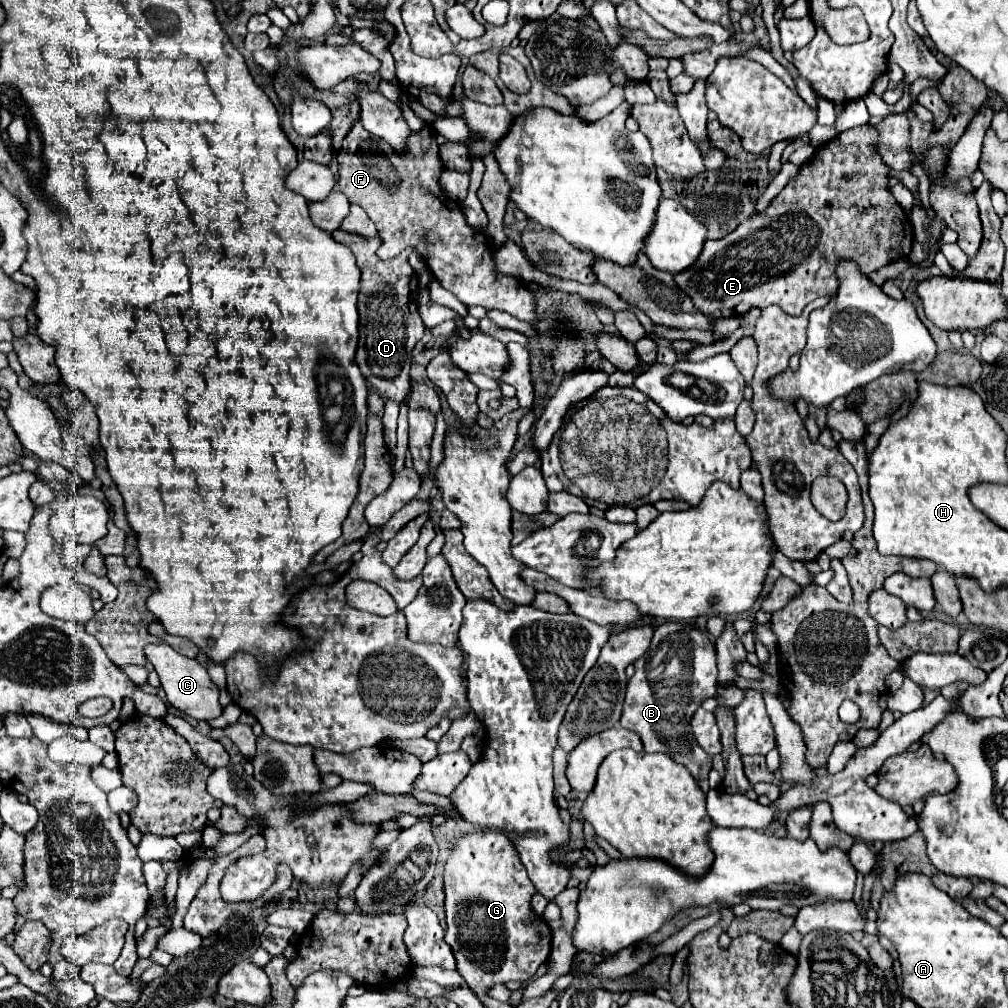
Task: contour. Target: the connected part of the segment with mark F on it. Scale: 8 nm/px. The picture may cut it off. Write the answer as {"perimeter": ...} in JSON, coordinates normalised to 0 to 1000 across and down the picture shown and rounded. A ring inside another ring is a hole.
{"perimeter":[[[353,120],[351,126],[347,128],[345,136],[341,138],[339,150],[335,152],[335,162],[337,162],[337,180],[335,188],[345,195],[347,201],[357,203],[365,215],[371,219],[375,225],[375,233],[379,237],[379,243],[375,247],[375,255],[379,257],[389,257],[393,255],[399,247],[407,245],[413,251],[419,253],[423,259],[425,267],[429,269],[431,277],[444,287],[448,293],[452,293],[460,303],[478,303],[482,307],[498,307],[506,313],[510,313],[516,318],[530,320],[530,301],[532,295],[526,291],[512,275],[496,275],[490,269],[490,259],[488,259],[488,245],[484,243],[484,237],[478,229],[470,229],[464,221],[462,215],[456,207],[456,203],[440,193],[440,189],[435,184],[435,176],[440,170],[438,158],[435,156],[435,142],[431,138],[431,130],[423,122],[423,126],[417,132],[409,132],[405,136],[405,150],[395,154],[375,136],[367,136],[363,128],[359,128],[359,122]]]}

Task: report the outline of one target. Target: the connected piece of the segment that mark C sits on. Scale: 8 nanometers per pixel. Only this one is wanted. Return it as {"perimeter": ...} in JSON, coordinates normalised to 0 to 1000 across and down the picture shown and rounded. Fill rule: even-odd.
{"perimeter":[[[149,638],[143,642],[143,650],[147,658],[153,662],[153,666],[159,672],[159,682],[165,688],[165,693],[171,701],[175,701],[179,707],[185,707],[192,713],[212,713],[220,707],[220,701],[216,697],[216,682],[210,678],[204,662],[196,654],[188,654],[173,646],[167,638]]]}

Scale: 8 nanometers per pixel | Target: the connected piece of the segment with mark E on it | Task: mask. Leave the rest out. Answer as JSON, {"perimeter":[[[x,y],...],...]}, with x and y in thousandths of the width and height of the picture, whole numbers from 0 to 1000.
{"perimeter":[[[855,124],[833,132],[817,142],[794,166],[792,176],[766,197],[764,205],[750,215],[744,215],[718,237],[700,239],[696,255],[681,269],[673,271],[671,281],[679,291],[685,291],[688,303],[702,314],[732,314],[746,305],[758,307],[760,303],[774,303],[780,311],[792,313],[812,295],[829,295],[831,275],[829,265],[833,257],[843,257],[851,263],[855,273],[861,273],[881,261],[903,255],[905,249],[905,223],[899,209],[889,201],[881,188],[883,166],[871,154],[871,132],[863,124]]]}

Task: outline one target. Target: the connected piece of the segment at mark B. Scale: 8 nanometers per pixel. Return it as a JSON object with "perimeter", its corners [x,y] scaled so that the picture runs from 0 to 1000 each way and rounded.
{"perimeter":[[[661,616],[657,620],[653,620],[653,624],[649,624],[649,632],[645,636],[643,646],[629,656],[631,668],[629,672],[623,676],[623,686],[621,686],[621,695],[619,695],[619,705],[615,711],[615,719],[633,727],[637,737],[639,737],[639,745],[641,747],[661,747],[663,751],[667,751],[671,757],[677,757],[683,761],[683,765],[687,767],[687,771],[690,773],[692,781],[702,787],[702,767],[706,763],[706,751],[690,737],[687,723],[685,723],[685,711],[690,707],[690,703],[702,693],[710,689],[710,644],[708,638],[704,636],[704,632],[700,628],[696,628],[694,624],[690,624],[685,618],[677,618],[677,616]]]}

